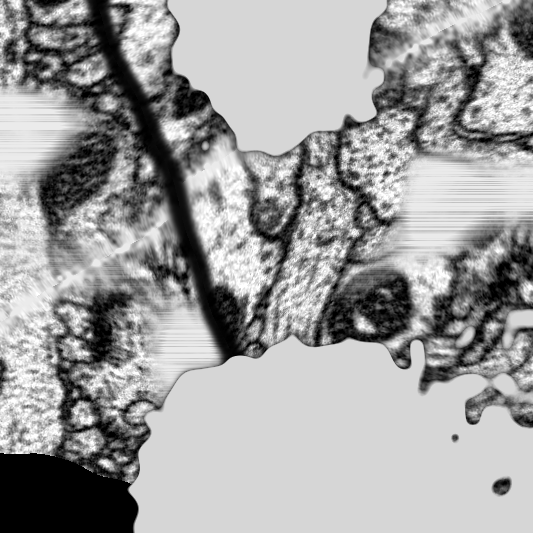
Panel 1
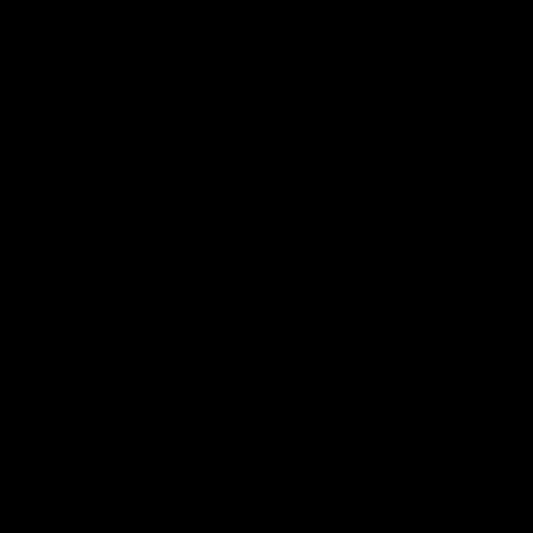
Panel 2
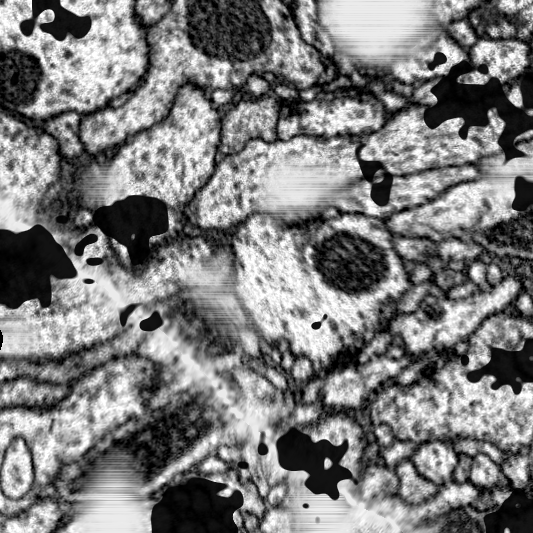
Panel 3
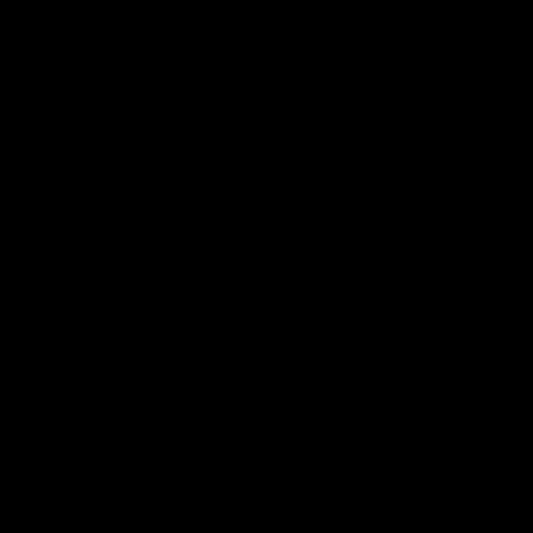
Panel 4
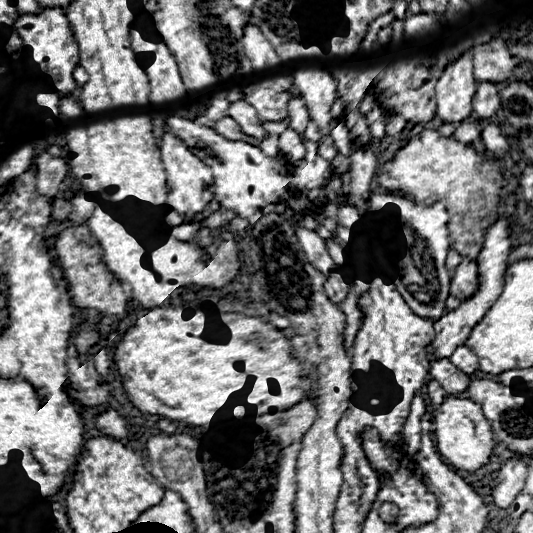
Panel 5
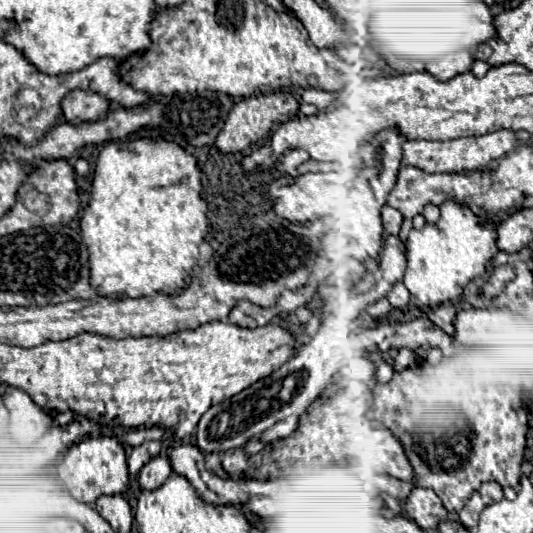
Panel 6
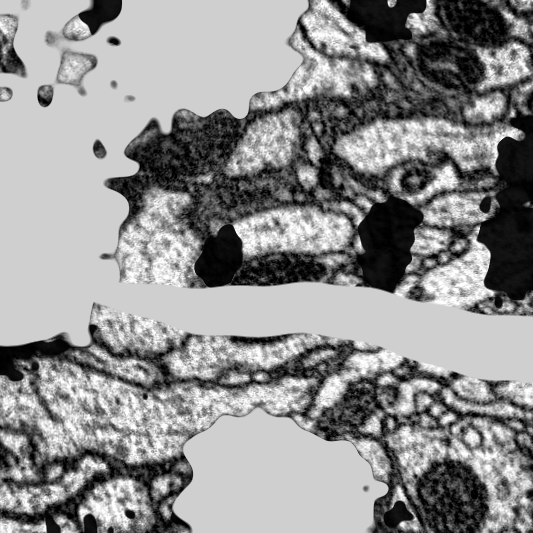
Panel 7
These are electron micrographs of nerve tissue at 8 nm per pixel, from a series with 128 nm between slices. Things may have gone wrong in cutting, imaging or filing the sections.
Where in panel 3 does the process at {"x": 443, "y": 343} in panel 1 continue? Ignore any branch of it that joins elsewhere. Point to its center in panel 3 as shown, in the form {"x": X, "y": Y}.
{"x": 307, "y": 17}

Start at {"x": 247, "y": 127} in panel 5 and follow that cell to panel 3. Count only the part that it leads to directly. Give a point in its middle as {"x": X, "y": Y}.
{"x": 452, "y": 250}

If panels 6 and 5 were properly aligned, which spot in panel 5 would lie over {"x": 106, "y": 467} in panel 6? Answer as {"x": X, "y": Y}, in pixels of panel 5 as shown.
{"x": 456, "y": 413}

